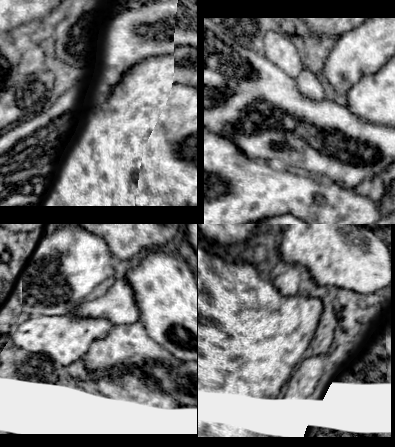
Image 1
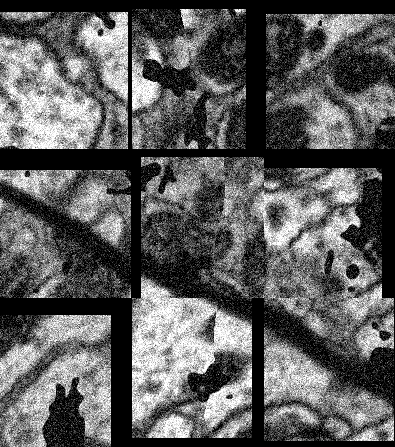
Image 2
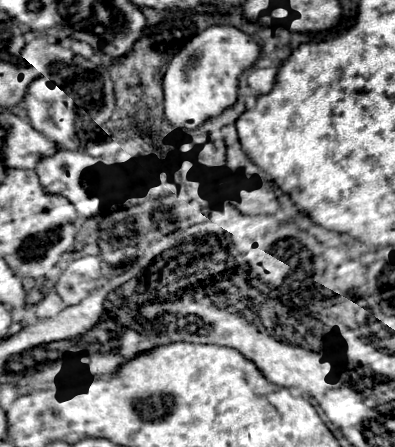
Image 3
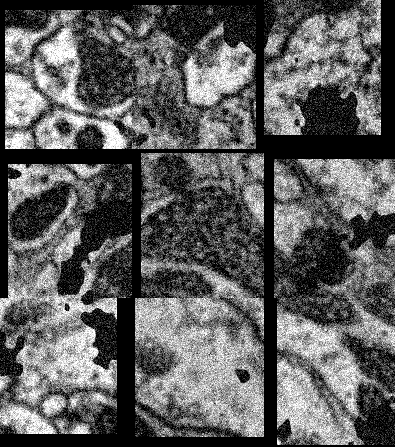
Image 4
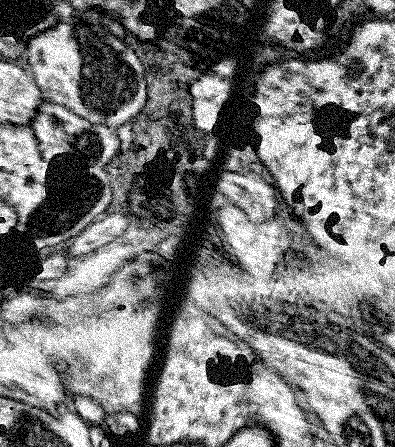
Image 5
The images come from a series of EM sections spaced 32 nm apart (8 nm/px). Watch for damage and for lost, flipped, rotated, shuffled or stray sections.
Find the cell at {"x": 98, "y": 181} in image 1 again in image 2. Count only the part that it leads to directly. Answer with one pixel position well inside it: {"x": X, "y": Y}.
{"x": 184, "y": 339}

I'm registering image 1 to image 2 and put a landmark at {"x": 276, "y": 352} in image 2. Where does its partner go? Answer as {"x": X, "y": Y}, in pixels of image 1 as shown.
{"x": 256, "y": 170}

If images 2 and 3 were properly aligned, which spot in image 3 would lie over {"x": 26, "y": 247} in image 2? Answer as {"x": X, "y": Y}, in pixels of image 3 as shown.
{"x": 347, "y": 280}

